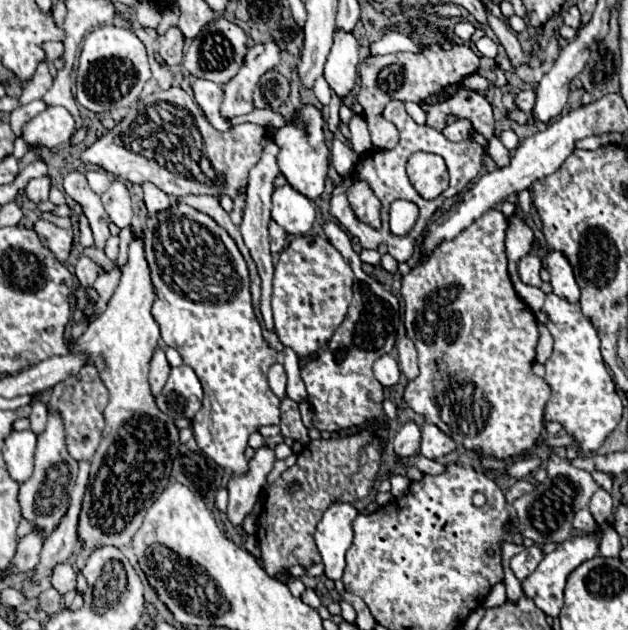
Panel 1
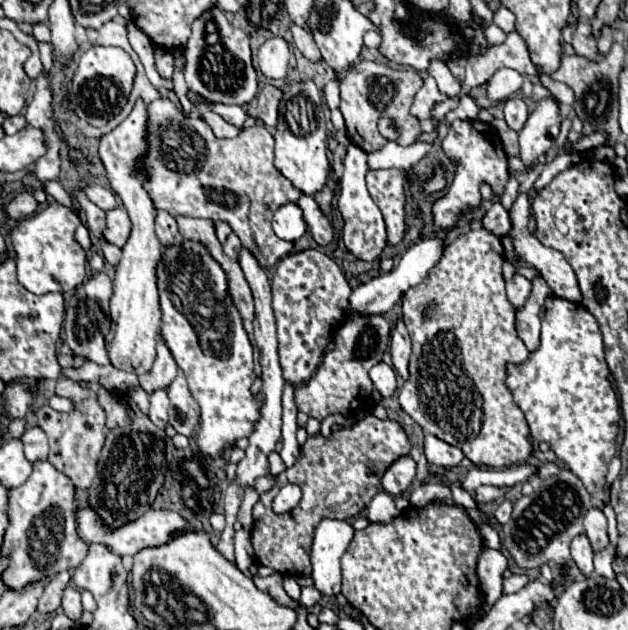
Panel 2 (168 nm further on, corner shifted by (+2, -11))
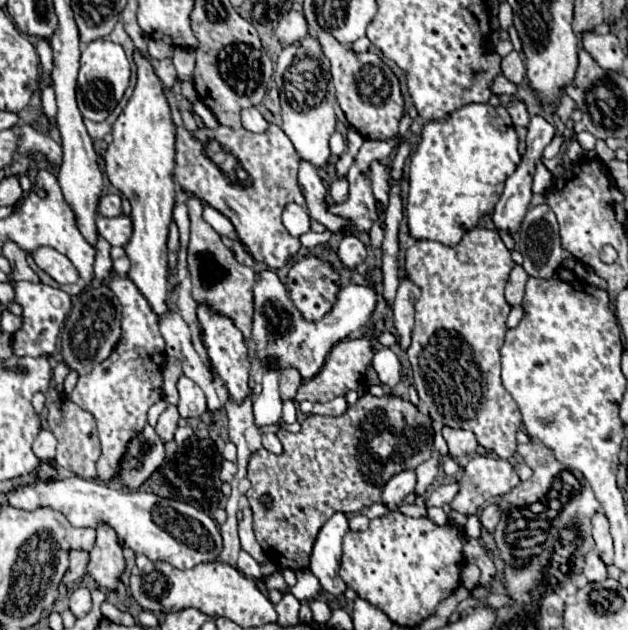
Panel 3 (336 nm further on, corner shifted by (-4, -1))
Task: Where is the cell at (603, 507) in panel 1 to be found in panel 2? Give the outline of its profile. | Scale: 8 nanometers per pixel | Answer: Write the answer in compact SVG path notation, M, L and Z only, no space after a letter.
M592 507L584 517L584 527L586 527L586 535L588 535L594 551L602 551L608 543L606 515L598 507Z

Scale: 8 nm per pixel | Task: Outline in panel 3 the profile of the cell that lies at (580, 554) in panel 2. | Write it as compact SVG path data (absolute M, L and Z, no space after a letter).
M590 551L588 557L586 557L586 567L584 567L584 575L588 581L592 583L598 583L598 581L604 581L608 577L606 573L606 565L602 563L602 559L598 557L596 551Z

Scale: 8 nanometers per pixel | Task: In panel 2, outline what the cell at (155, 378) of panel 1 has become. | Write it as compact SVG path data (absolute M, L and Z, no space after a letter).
M156 389L150 393L150 411L148 417L154 425L158 425L160 429L164 429L164 425L168 423L168 395L166 389Z

